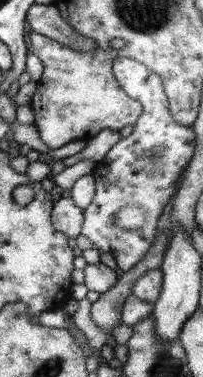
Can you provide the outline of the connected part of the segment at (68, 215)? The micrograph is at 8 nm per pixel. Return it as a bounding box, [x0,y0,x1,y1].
[52,197,84,242]

